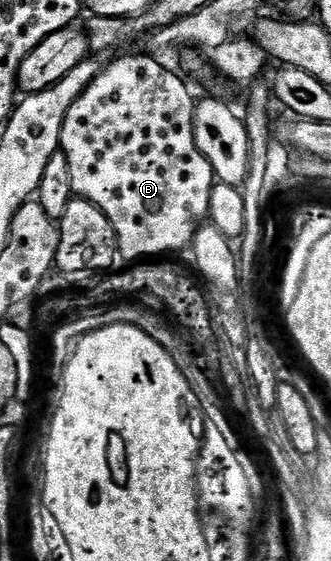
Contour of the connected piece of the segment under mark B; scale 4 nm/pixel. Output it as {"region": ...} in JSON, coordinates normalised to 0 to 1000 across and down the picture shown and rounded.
{"region":[[[378,98],[369,102],[369,105],[347,107],[344,112],[326,114],[320,111],[314,118],[308,118],[308,123],[296,134],[284,137],[284,143],[275,144],[269,152],[263,152],[260,162],[251,164],[251,168],[227,180],[227,187],[215,187],[215,194],[202,194],[202,209],[190,216],[190,237],[184,239],[181,267],[190,267],[202,273],[202,294],[215,299],[215,337],[221,339],[221,346],[230,349],[230,353],[275,358],[287,365],[299,365],[299,373],[311,373],[311,380],[323,380],[323,387],[335,394],[335,401],[353,417],[353,446],[369,463],[390,462],[378,465],[450,465],[465,458],[511,458],[511,453],[517,453],[520,447],[547,447],[556,444],[556,440],[562,446],[562,442],[580,435],[583,426],[592,422],[595,406],[622,396],[625,385],[631,381],[631,367],[637,365],[637,337],[644,335],[650,324],[650,314],[644,310],[644,303],[637,301],[637,294],[625,287],[625,280],[613,280],[613,273],[589,251],[592,200],[595,193],[589,189],[589,175],[583,176],[580,166],[571,164],[568,152],[559,150],[556,144],[547,143],[529,128],[508,127],[508,123],[498,121],[480,107],[459,105],[459,102],[450,98]]]}

